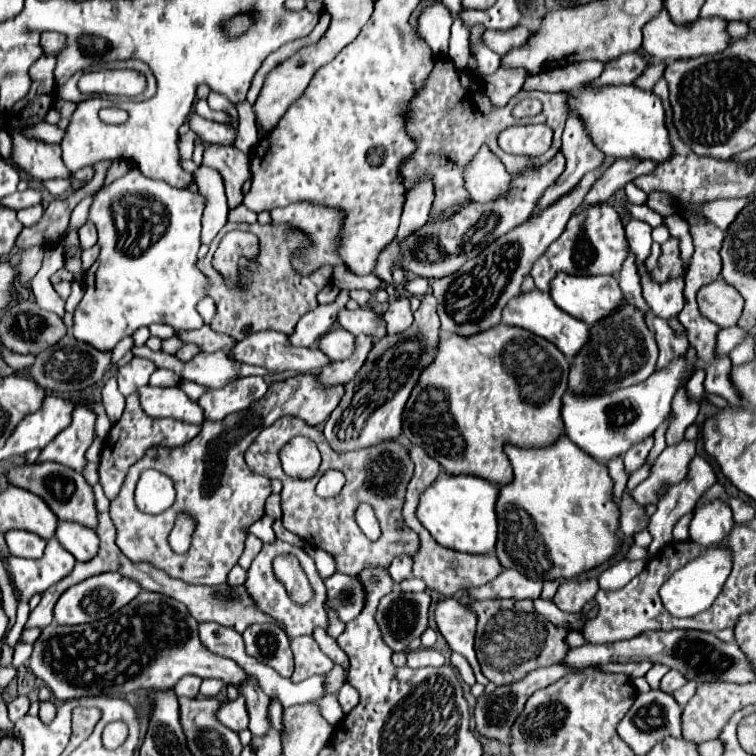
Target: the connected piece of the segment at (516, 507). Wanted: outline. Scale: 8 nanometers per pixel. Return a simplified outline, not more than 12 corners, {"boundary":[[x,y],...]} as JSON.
{"boundary":[[565,434],[503,450],[495,554],[545,582],[615,554],[607,466]]}

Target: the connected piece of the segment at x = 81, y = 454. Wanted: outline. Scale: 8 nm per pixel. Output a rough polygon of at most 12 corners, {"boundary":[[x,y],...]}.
{"boundary":[[73,410],[67,430],[43,448],[39,462],[83,472],[97,414]]}

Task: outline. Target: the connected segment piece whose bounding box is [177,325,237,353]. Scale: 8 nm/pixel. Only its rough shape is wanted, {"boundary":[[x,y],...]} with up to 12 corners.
{"boundary":[[208,325],[178,332],[184,343],[202,352],[227,353],[237,344],[230,336],[217,334]]}

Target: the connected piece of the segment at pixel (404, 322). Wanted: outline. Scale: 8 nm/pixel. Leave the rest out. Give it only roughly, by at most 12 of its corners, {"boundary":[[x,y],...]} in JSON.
{"boundary":[[397,298],[387,310],[387,334],[411,326],[409,298]]}

